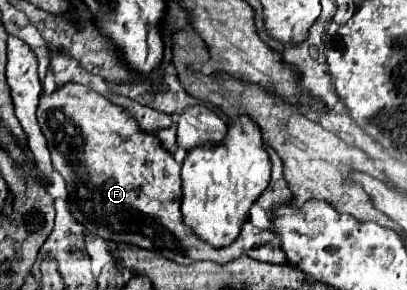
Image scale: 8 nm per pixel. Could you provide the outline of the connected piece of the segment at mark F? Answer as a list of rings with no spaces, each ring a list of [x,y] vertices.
[[[65,84],[51,96],[41,94],[41,102],[37,108],[37,120],[39,126],[47,138],[53,168],[65,178],[67,182],[67,204],[73,218],[83,224],[89,232],[123,244],[133,244],[145,250],[159,252],[163,258],[169,258],[177,264],[193,264],[201,260],[211,260],[217,264],[227,264],[241,254],[251,256],[259,262],[271,262],[271,264],[287,264],[287,256],[281,250],[281,238],[273,230],[261,230],[255,228],[249,220],[243,224],[241,234],[237,240],[223,248],[213,248],[207,242],[203,242],[189,226],[183,222],[181,212],[181,178],[179,170],[181,164],[175,162],[173,154],[165,150],[157,136],[143,132],[137,126],[137,120],[123,108],[107,100],[105,96],[97,94],[95,90],[83,86],[83,84]]]

